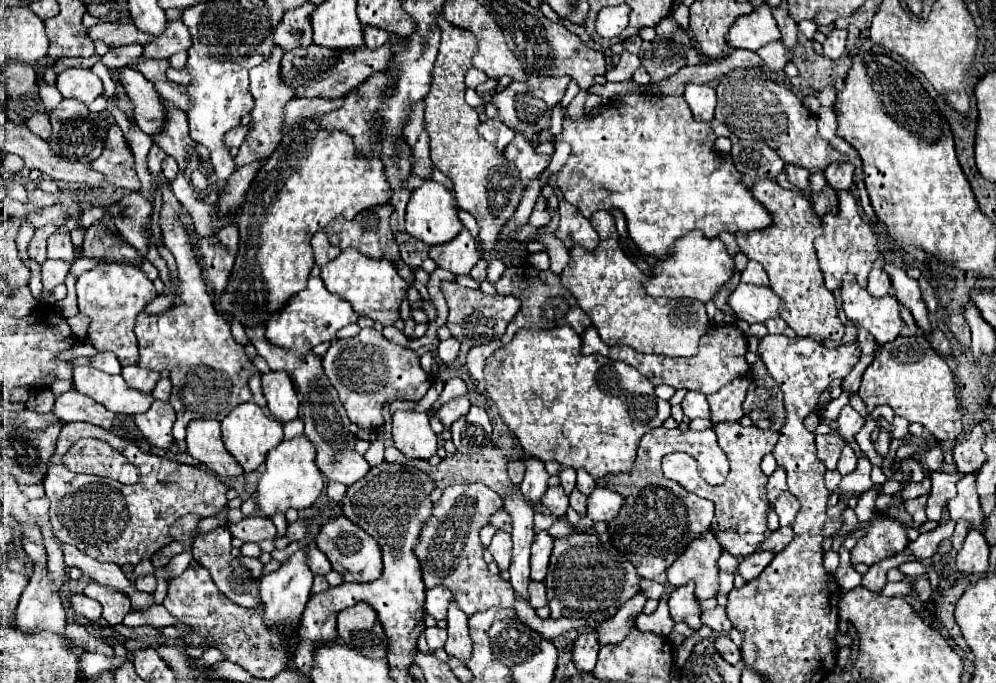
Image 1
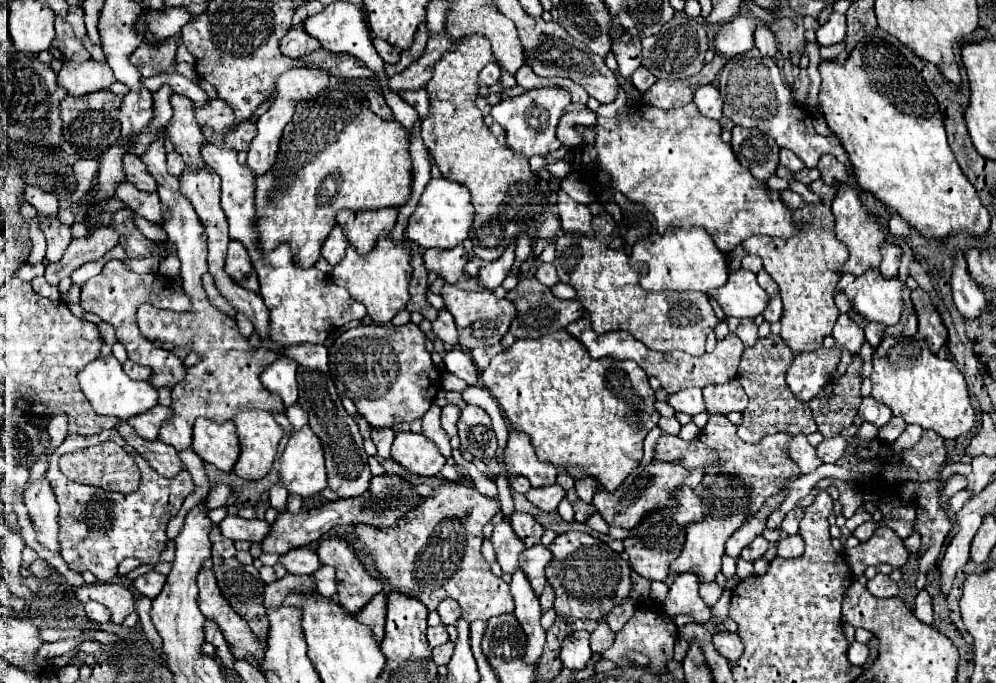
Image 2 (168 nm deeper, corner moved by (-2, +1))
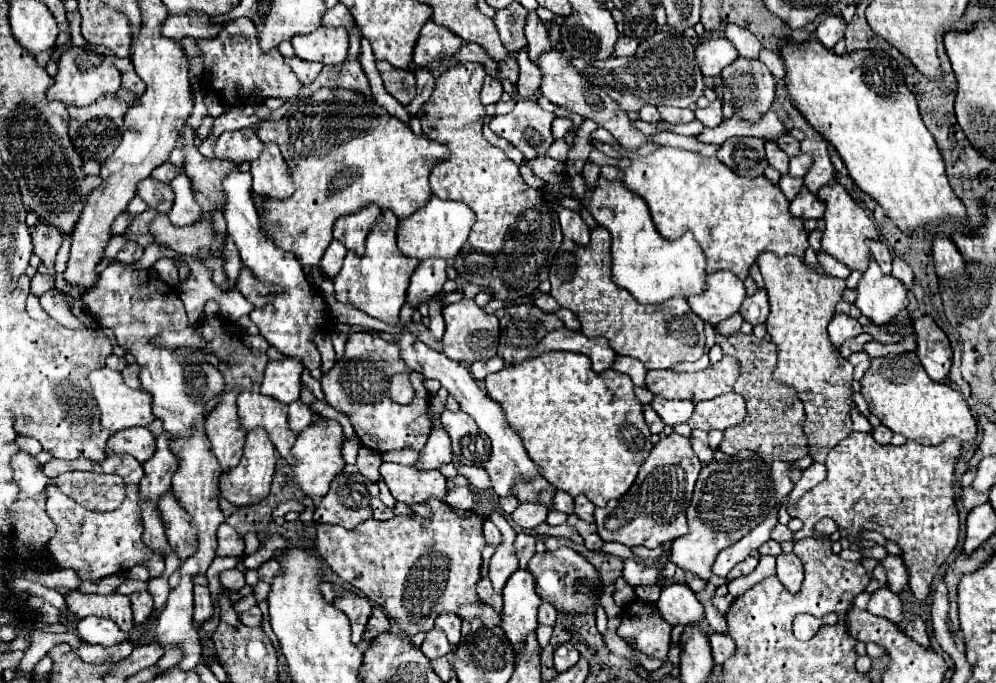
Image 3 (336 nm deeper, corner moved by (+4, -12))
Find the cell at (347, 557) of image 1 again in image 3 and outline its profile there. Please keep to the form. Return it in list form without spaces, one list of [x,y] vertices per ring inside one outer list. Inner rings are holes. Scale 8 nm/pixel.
[[[345,592],[341,598],[335,600],[335,606],[347,614],[351,622],[351,642],[359,644],[363,640],[363,632],[371,614],[371,604],[367,598],[355,596],[353,592]]]

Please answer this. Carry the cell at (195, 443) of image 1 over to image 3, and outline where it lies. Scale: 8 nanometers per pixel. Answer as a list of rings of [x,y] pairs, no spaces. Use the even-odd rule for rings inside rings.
[[[235,386],[223,392],[219,404],[209,412],[205,420],[207,438],[211,440],[213,452],[223,470],[229,470],[239,464],[243,456],[247,430],[241,428],[237,418],[237,396],[241,388]]]

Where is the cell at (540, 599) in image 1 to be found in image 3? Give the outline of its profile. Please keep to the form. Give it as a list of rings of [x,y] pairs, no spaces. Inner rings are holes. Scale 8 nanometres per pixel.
[[[543,602],[541,608],[539,608],[539,624],[553,626],[553,624],[555,624],[555,618],[557,618],[557,610],[555,610],[555,606],[551,606],[549,602]]]

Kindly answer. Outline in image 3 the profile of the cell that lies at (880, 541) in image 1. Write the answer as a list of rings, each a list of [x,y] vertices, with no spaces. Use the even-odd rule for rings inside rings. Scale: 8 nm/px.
[[[889,554],[885,560],[881,560],[881,564],[887,570],[887,584],[889,584],[889,588],[895,594],[899,594],[907,586],[907,568],[905,568],[901,556],[891,556]]]

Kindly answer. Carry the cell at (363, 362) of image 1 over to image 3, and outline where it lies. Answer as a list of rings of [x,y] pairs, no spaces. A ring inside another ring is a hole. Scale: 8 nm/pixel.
[[[351,334],[345,344],[343,360],[335,362],[335,366],[321,378],[325,400],[335,410],[351,416],[353,428],[363,446],[379,454],[401,448],[421,450],[431,434],[431,422],[425,414],[429,408],[429,392],[423,386],[423,374],[409,374],[415,388],[415,400],[407,406],[399,406],[387,394],[389,380],[397,372],[407,372],[407,368],[403,358],[399,358],[399,348],[393,342],[385,342],[383,338],[371,334]]]

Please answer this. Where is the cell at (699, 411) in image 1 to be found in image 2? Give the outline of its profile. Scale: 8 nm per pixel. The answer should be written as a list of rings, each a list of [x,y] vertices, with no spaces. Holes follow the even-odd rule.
[[[693,387],[693,389],[683,389],[683,391],[679,391],[679,393],[669,395],[669,405],[671,405],[675,411],[687,413],[687,415],[697,415],[697,413],[703,413],[703,411],[705,411],[703,395],[701,395],[701,389],[697,389],[697,387]]]

